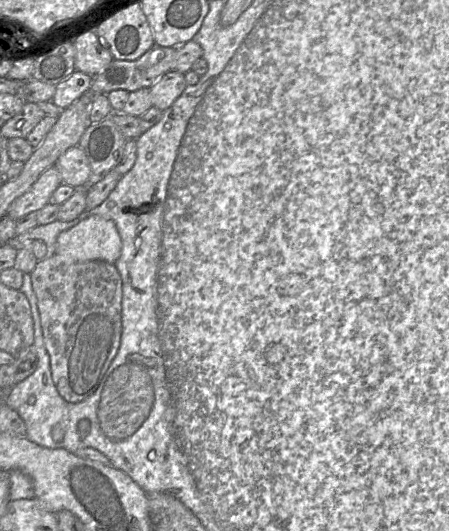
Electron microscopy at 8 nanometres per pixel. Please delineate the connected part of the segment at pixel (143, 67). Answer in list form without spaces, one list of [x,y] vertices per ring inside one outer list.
[[[154,44],[136,60],[117,60],[93,76],[90,91],[108,94],[113,90],[133,92],[150,88],[161,76],[174,69],[176,48]]]

